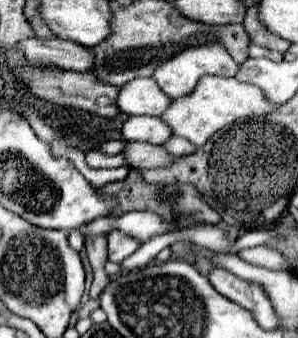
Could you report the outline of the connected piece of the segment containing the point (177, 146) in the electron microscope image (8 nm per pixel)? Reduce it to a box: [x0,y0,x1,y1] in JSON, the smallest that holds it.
[163,135,197,157]

